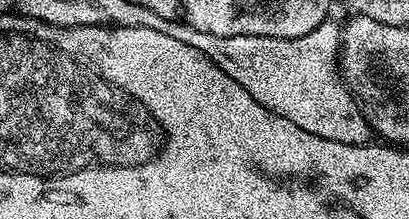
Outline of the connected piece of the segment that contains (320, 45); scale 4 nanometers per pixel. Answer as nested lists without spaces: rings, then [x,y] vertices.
[[[326,20],[315,32],[298,38],[255,36],[255,40],[245,40],[245,44],[215,44],[214,63],[231,80],[247,88],[263,108],[275,112],[275,116],[283,116],[283,120],[291,120],[303,132],[315,132],[323,140],[364,146],[365,122],[353,110],[349,94],[341,90],[337,74],[333,74],[333,50],[337,50],[340,28],[336,21]]]

